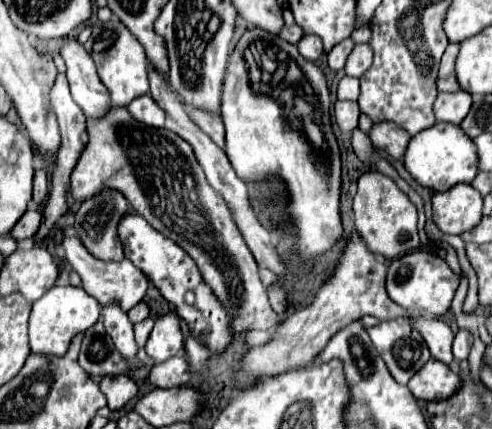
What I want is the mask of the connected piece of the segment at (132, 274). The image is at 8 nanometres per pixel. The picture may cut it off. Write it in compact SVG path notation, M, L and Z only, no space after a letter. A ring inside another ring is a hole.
M63 236L63 248L65 248L65 258L67 262L73 266L73 270L81 276L83 282L83 290L93 296L101 306L109 306L109 304L119 304L121 310L131 310L135 304L139 304L149 288L147 276L135 268L131 264L131 260L123 260L123 262L103 262L93 258L91 254L87 254L85 246L81 246L81 240L77 236Z

